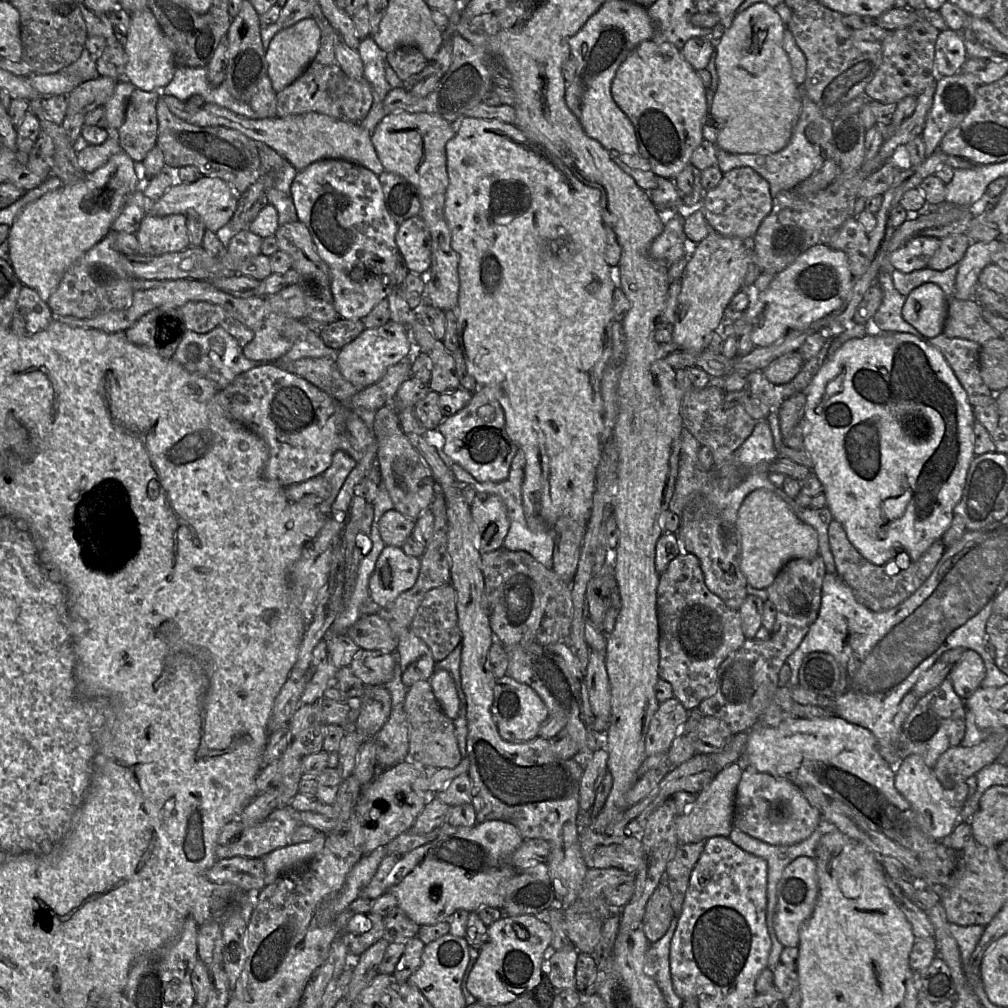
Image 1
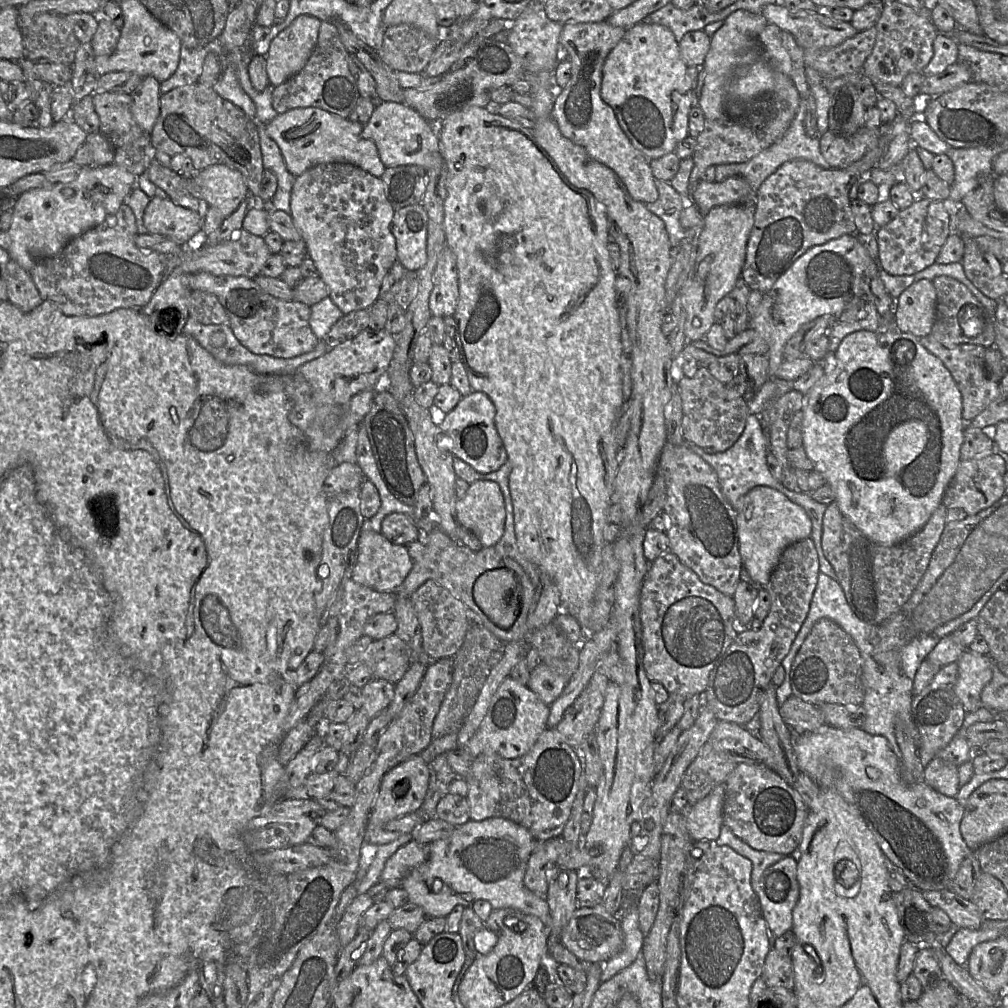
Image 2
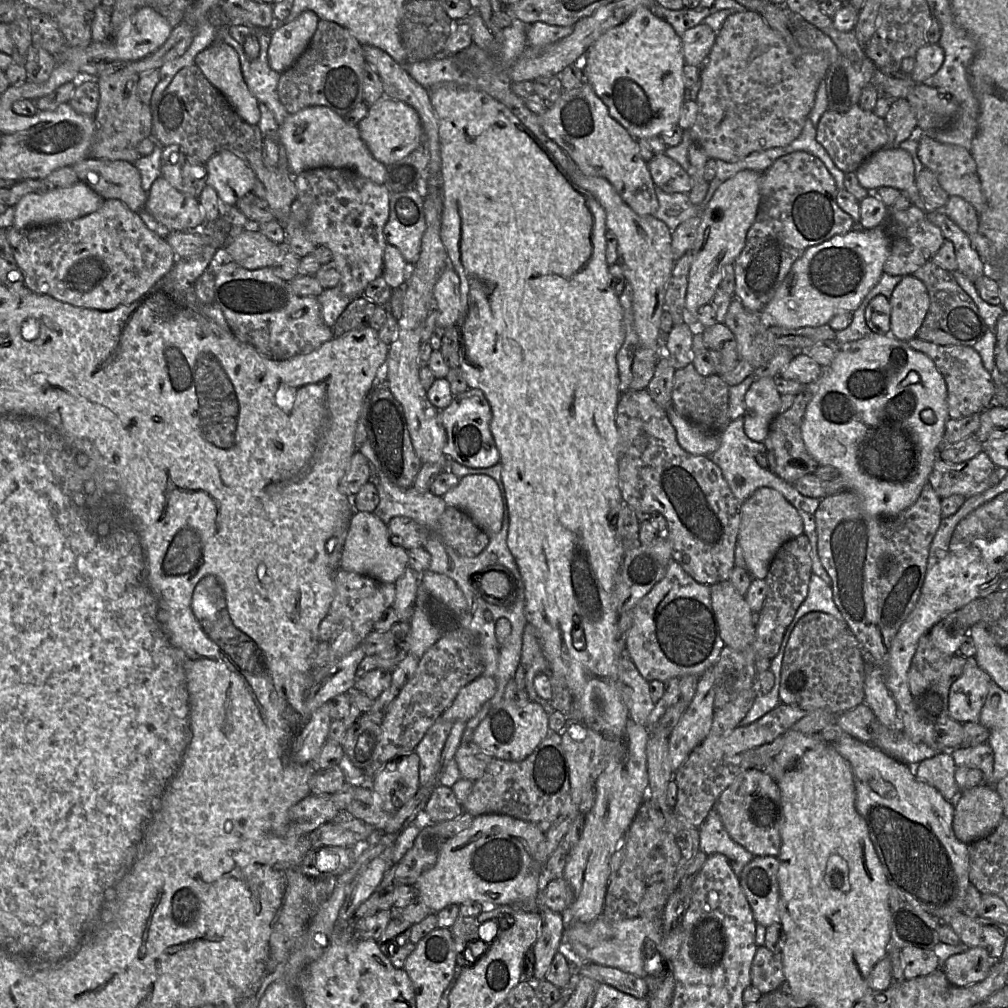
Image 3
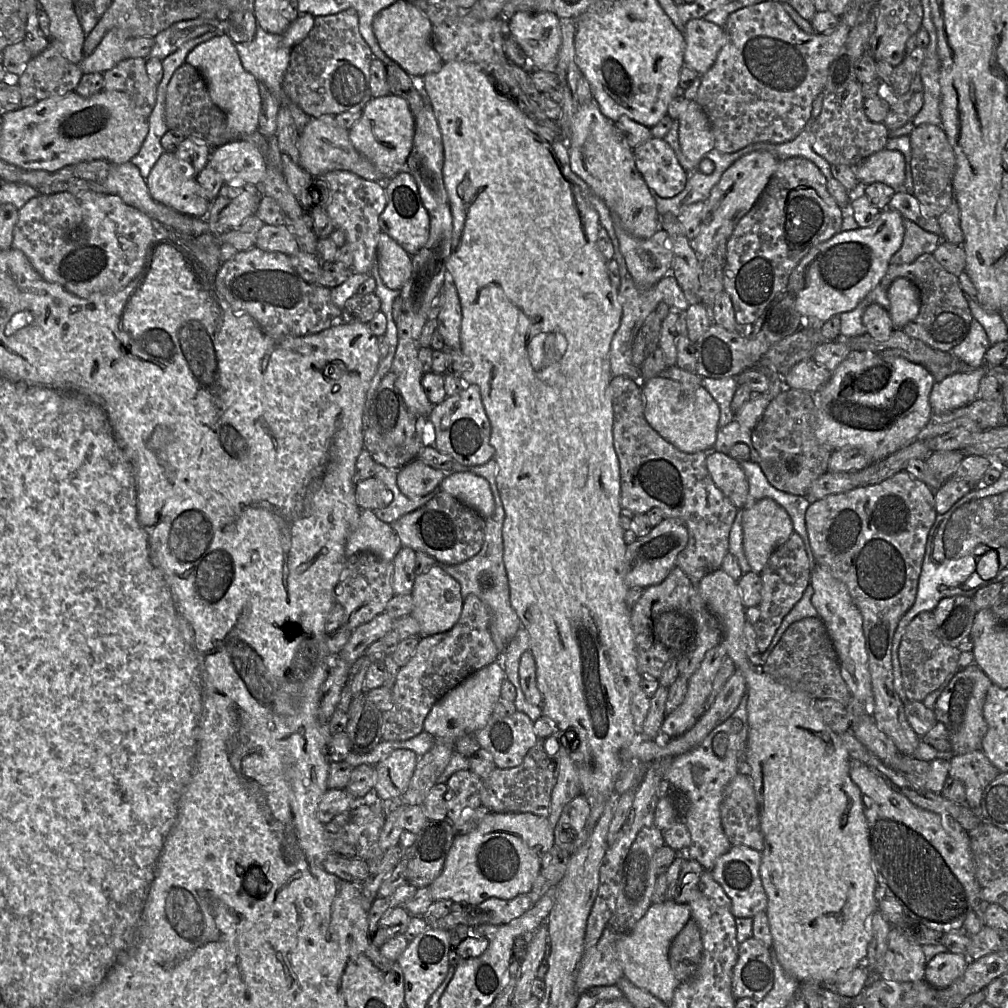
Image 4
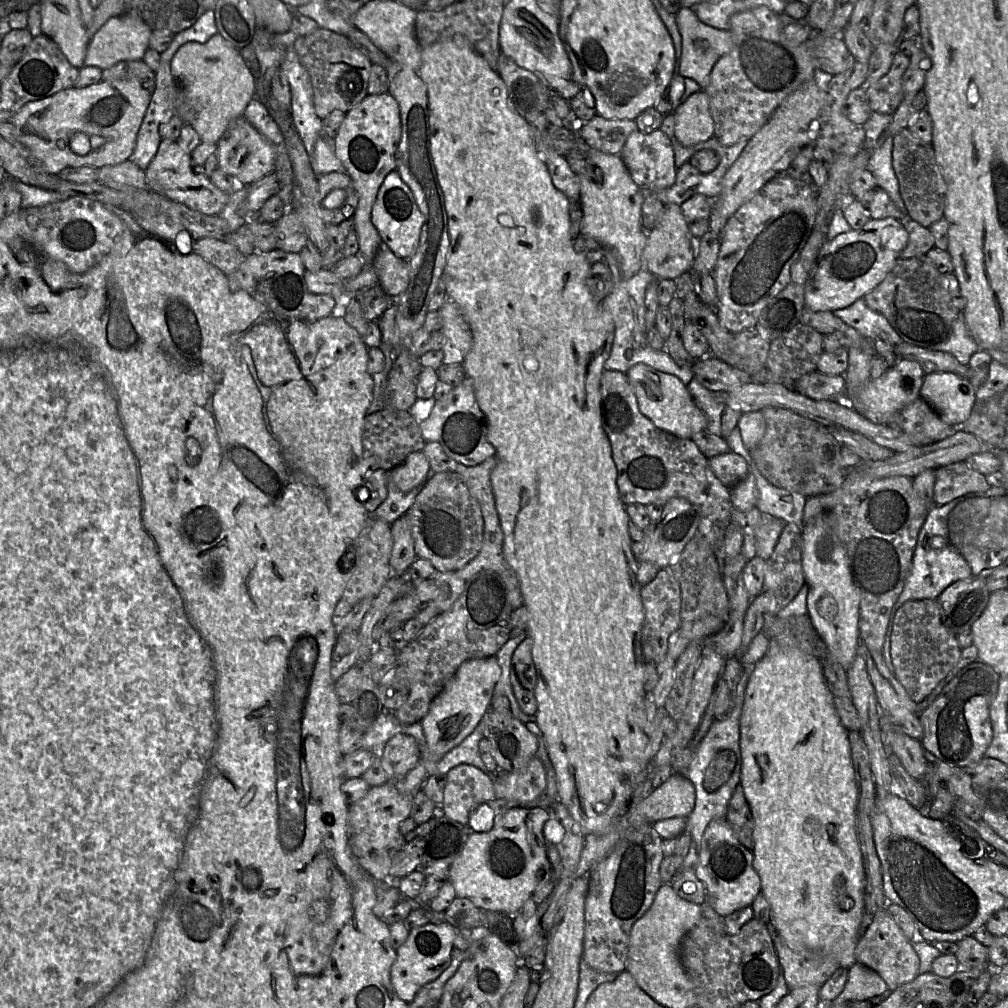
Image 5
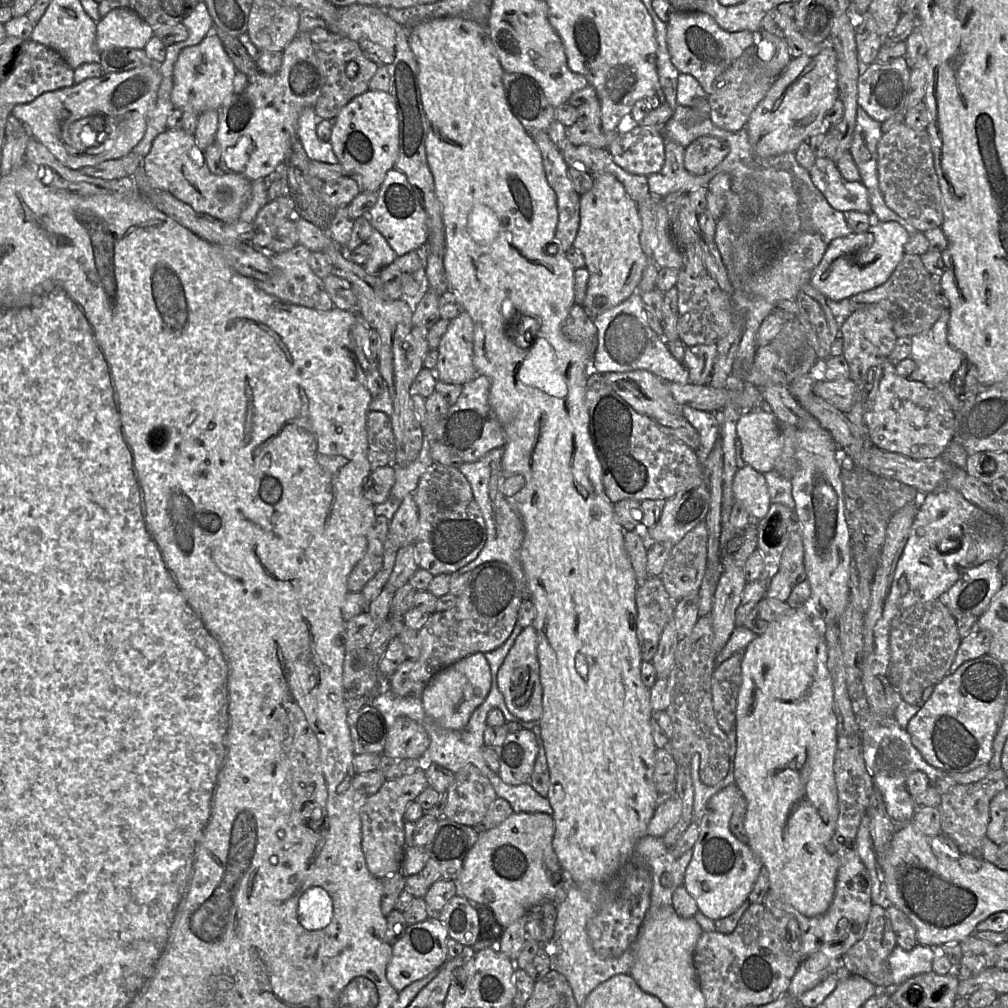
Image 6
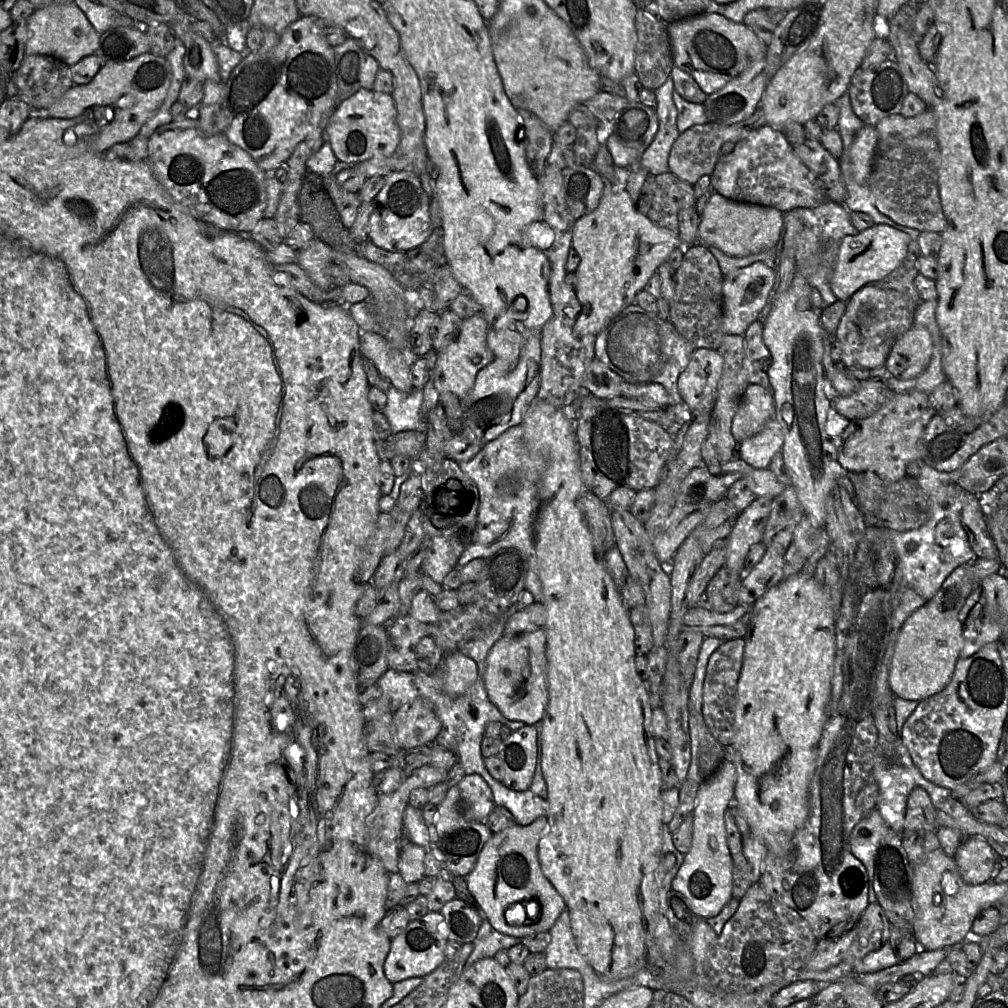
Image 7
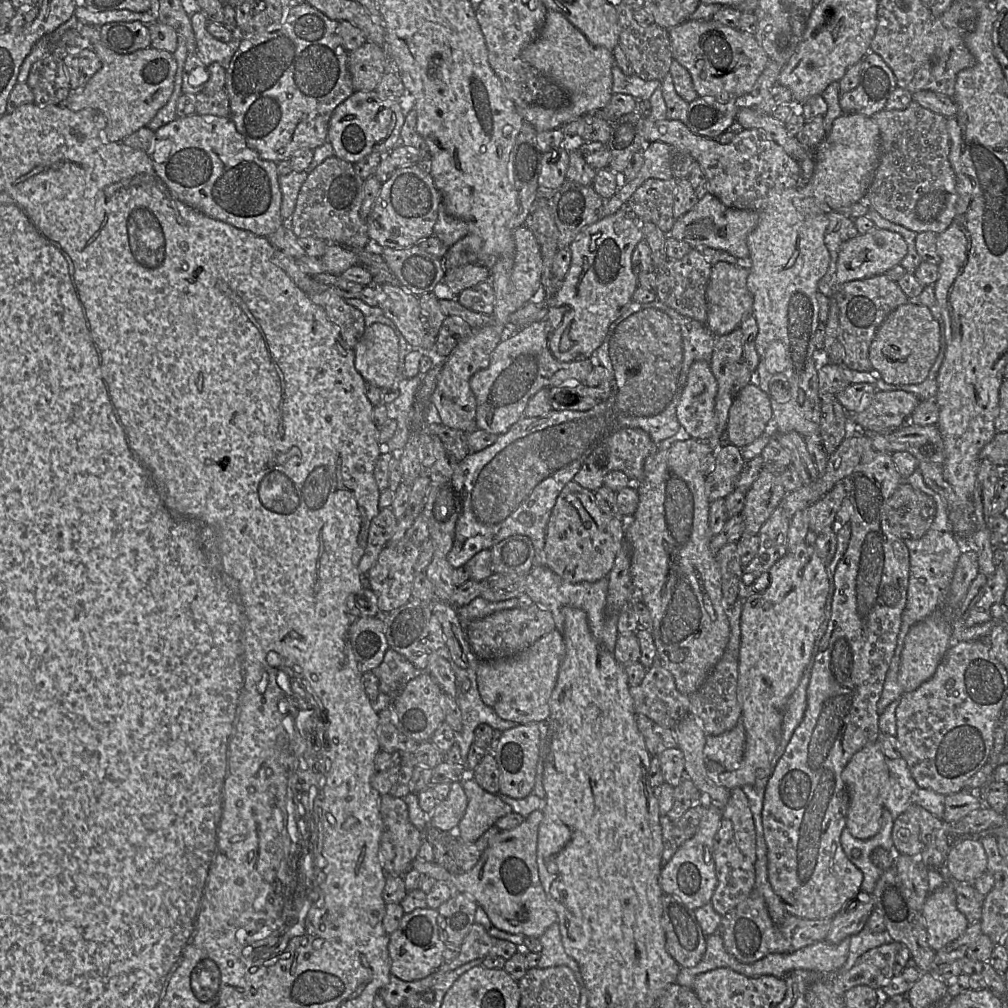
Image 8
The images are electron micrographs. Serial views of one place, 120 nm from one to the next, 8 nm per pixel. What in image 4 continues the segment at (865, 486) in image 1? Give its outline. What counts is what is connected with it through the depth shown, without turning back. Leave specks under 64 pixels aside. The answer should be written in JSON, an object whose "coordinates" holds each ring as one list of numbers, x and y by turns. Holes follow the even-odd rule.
{"coordinates":[[851,351,832,371,827,383,815,393,815,435,822,444,833,451,856,447,861,449,870,461,884,459,911,443,927,425,933,414,929,396,935,383,934,376,925,367,903,357,872,351]]}

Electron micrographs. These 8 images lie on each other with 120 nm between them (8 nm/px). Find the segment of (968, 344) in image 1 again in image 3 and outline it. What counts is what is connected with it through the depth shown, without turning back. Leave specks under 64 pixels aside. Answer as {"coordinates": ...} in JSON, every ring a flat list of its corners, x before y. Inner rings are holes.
{"coordinates":[[914,338,908,341,910,347,924,353,933,360,947,385,947,403,950,419,960,419,981,413,992,405,995,382,990,371,982,362,981,356,968,346,941,346]]}

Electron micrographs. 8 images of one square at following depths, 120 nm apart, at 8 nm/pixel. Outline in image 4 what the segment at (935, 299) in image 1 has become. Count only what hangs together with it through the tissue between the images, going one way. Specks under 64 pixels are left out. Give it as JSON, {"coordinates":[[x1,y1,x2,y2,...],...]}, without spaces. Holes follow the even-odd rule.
{"coordinates":[[896,279,888,289,888,299,894,328,902,330,917,317,921,305,920,291,909,279]]}

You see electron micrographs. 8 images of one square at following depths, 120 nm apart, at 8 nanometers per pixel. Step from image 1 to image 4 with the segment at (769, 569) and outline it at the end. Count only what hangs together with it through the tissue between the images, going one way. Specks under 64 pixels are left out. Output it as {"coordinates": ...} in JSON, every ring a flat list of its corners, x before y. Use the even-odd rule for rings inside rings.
{"coordinates":[[771,498,746,507,742,517,744,551,752,570,761,574,771,554,789,539,794,527,787,511]]}

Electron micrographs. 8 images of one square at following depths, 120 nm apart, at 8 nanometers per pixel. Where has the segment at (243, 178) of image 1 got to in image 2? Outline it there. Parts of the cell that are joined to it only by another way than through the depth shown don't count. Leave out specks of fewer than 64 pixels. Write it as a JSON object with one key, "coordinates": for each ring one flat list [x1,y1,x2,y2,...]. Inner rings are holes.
{"coordinates":[[200,83,178,87,165,94,160,94,159,104,159,117,150,134,154,151,164,152,170,158,176,154,184,154,191,159,196,171,216,164,233,168,242,174,250,196,257,200,261,191,264,167,260,138,254,121,230,101,221,98,213,88,205,87]]}

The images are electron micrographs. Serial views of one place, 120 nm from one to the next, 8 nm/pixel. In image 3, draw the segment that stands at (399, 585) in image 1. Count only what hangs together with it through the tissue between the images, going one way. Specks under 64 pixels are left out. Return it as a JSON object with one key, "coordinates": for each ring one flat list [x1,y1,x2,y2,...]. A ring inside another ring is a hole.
{"coordinates":[[355,511,345,540,340,569,395,584,408,565,408,551,390,542,388,526,374,513]]}

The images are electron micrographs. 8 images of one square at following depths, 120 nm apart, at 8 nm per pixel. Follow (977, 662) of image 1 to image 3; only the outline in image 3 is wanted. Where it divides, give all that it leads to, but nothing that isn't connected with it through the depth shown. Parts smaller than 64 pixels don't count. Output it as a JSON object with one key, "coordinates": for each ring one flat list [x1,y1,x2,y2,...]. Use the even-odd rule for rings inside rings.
{"coordinates":[[967,658,962,675,951,685,948,711,950,719,961,724,980,721,992,679,974,658]]}

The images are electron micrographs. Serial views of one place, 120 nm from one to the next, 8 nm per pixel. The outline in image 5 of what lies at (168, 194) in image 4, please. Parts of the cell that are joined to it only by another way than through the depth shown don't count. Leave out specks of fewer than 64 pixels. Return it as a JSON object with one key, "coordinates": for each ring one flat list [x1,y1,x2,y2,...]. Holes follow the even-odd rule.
{"coordinates":[[161,140,145,173,149,190,205,215,219,215,229,200,230,193,216,187,209,177,192,170,190,154,184,151,176,140]]}

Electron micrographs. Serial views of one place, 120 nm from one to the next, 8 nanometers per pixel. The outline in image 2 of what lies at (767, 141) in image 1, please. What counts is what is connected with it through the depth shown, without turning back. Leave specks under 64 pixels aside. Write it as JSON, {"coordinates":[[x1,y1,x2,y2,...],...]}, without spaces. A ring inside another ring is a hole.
{"coordinates":[[739,10,729,15,711,37,711,47,702,65,704,83,699,99,706,119,727,120,727,97,756,102,766,95,773,95,778,100,784,100,791,110,798,110,800,96,792,79,776,71,763,54,758,37,767,24,761,13]]}

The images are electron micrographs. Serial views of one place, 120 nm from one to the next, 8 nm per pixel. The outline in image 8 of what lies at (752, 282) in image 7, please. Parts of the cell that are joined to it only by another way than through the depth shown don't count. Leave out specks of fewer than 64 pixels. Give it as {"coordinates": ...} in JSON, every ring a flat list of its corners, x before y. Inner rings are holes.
{"coordinates":[[717,262,712,265,706,289,707,326,717,337,728,334,740,327,742,321,751,315,753,296,747,287,749,268,740,264]]}

